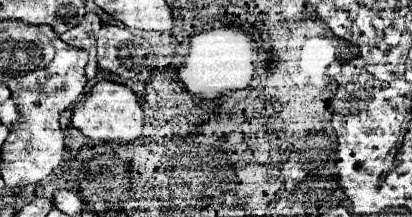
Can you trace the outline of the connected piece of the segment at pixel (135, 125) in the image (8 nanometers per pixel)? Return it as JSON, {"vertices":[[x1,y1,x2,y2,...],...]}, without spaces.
{"vertices":[[100,80,92,86,86,100,82,100,72,114,72,124,82,130,84,136,92,138,94,142,112,142,122,140,130,142,142,134,144,126,144,108,140,104,138,94,128,88,126,84,116,84,110,80]]}

